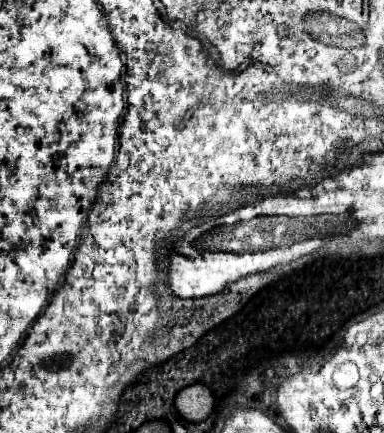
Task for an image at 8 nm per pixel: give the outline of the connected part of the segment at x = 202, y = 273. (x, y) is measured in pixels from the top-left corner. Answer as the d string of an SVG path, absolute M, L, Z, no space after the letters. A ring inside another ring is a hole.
M315 238L315 242L299 242L299 246L287 246L287 250L249 250L247 254L195 254L195 258L187 258L187 254L171 254L169 268L169 284L175 296L179 298L203 298L211 294L219 294L229 284L259 272L267 272L279 264L293 262L303 254L311 254L323 246L331 246L335 242L323 242L323 238Z

